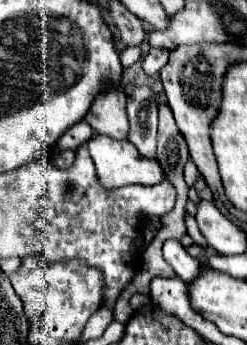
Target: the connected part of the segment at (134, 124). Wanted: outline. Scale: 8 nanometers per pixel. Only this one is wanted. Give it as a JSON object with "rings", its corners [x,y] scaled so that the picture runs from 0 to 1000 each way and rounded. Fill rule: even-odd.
{"rings":[[[559,243],[518,278],[518,406],[575,452],[607,464],[632,458],[632,313],[640,301],[623,290],[615,255],[591,243]]]}

